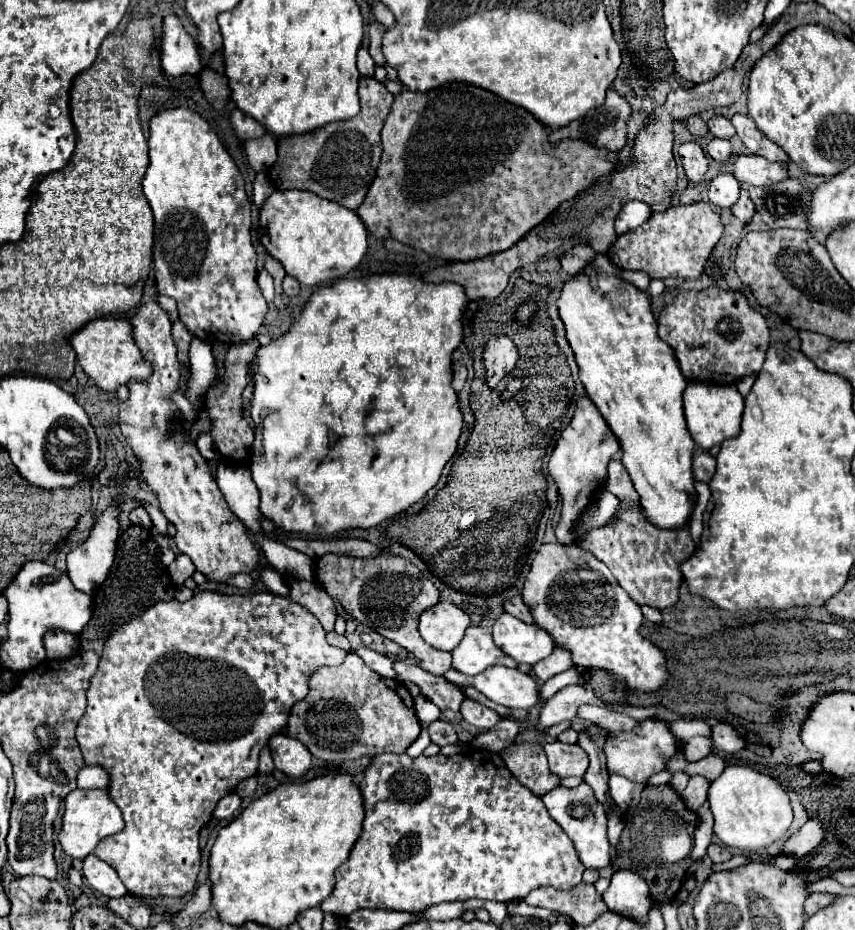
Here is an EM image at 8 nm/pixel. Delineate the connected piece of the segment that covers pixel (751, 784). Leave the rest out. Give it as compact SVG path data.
M728 766L710 786L708 790L708 800L710 800L710 810L714 814L714 834L718 836L718 840L728 846L728 848L736 848L736 850L746 850L746 852L758 852L764 850L766 846L774 844L776 840L780 840L790 824L792 824L792 806L788 800L786 790L768 774L760 774L756 770L752 770L750 766Z

